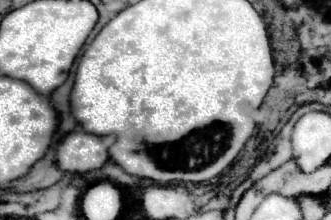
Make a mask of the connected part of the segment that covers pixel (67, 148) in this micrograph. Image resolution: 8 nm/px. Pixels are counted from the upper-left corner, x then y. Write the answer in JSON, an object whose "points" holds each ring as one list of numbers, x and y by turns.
{"points":[[83,130,69,132,57,150,57,166,67,172,89,172,101,168,109,160,111,136,95,136]]}

